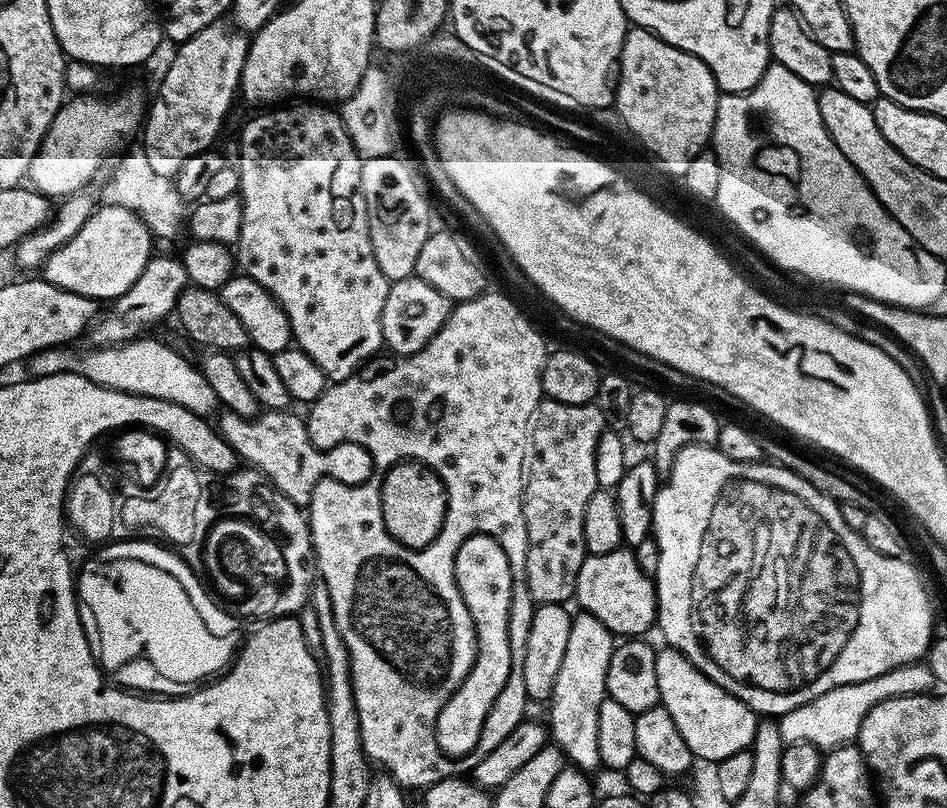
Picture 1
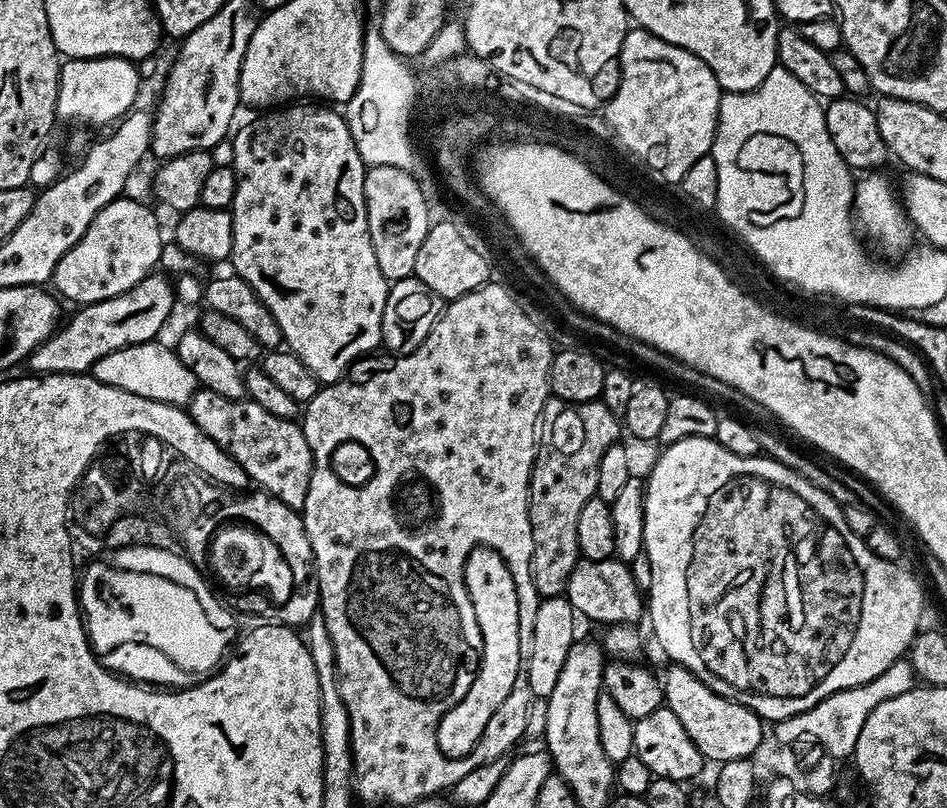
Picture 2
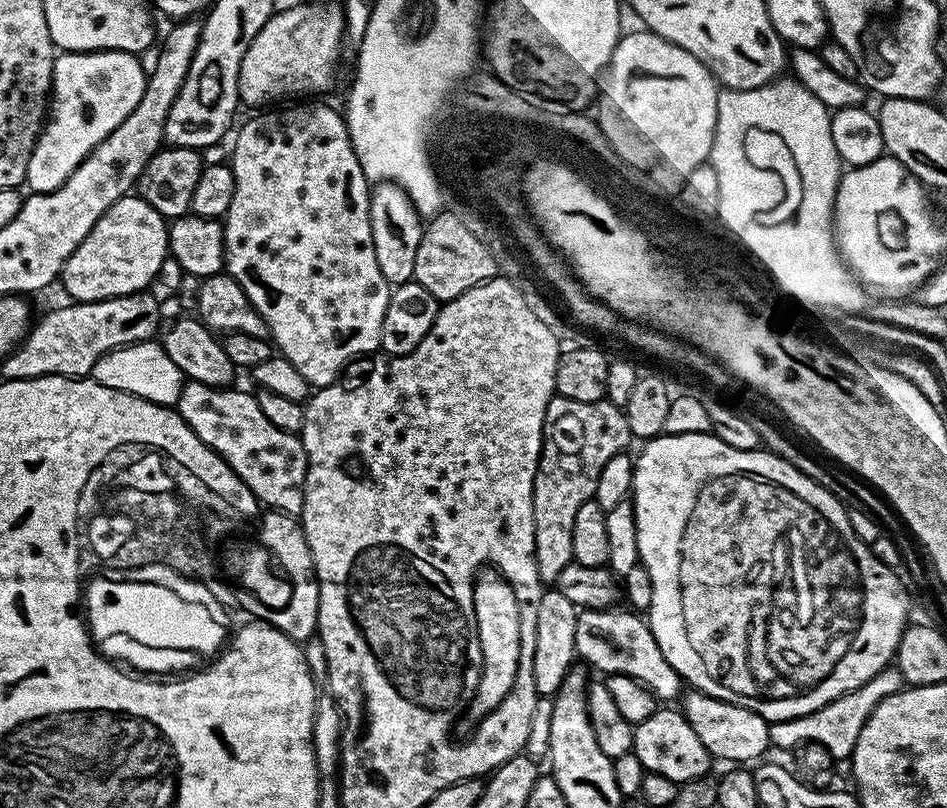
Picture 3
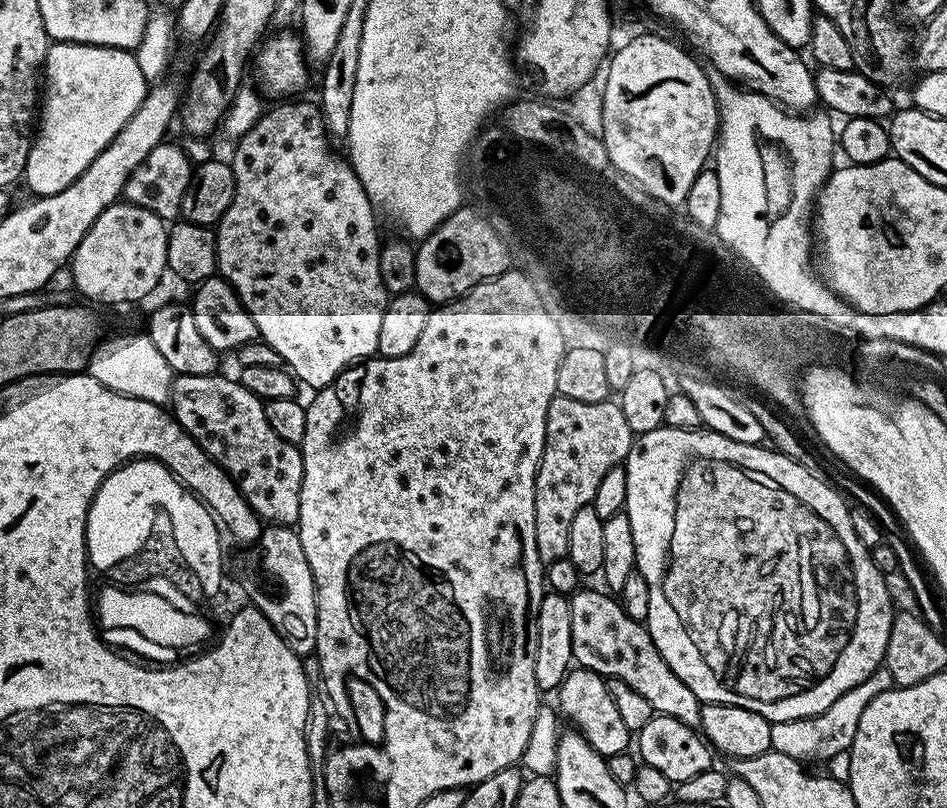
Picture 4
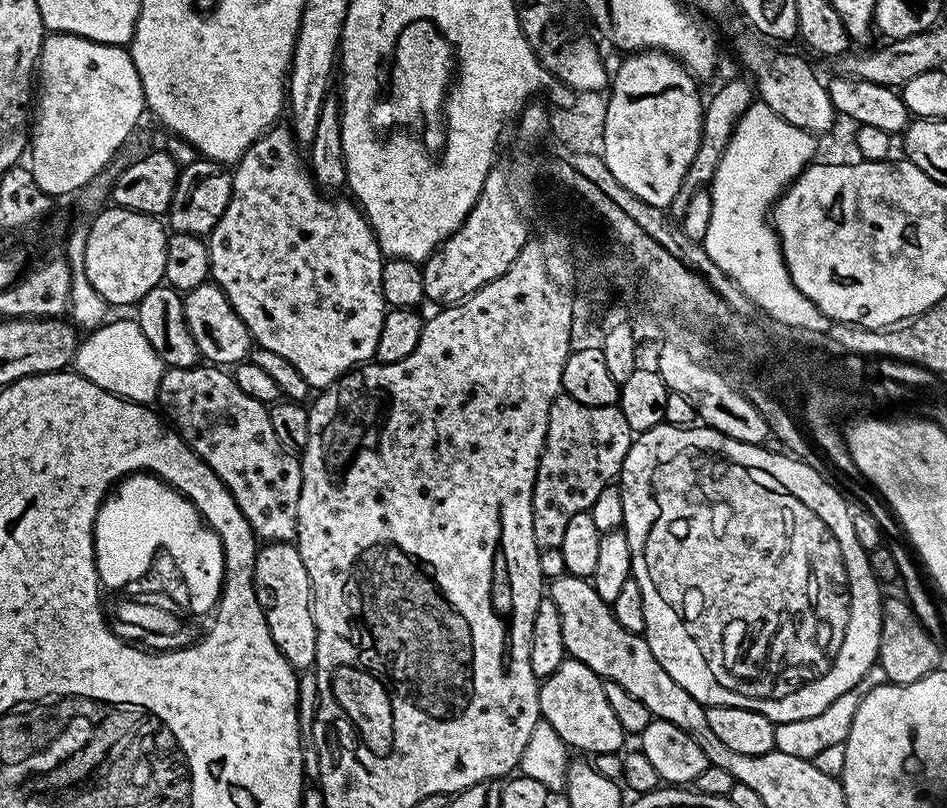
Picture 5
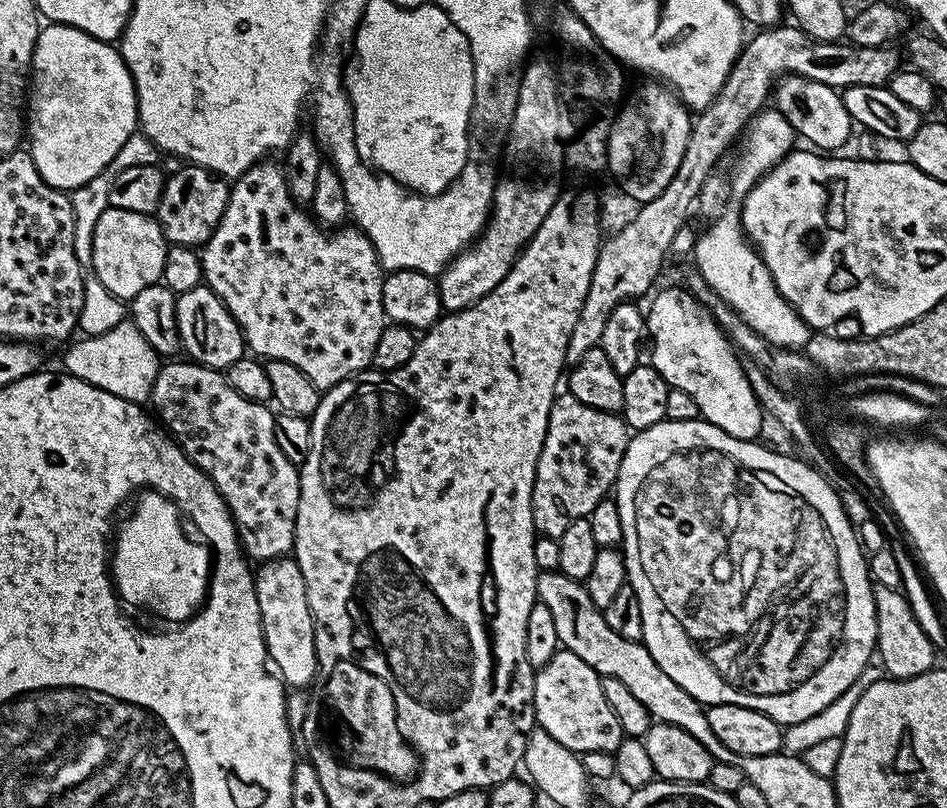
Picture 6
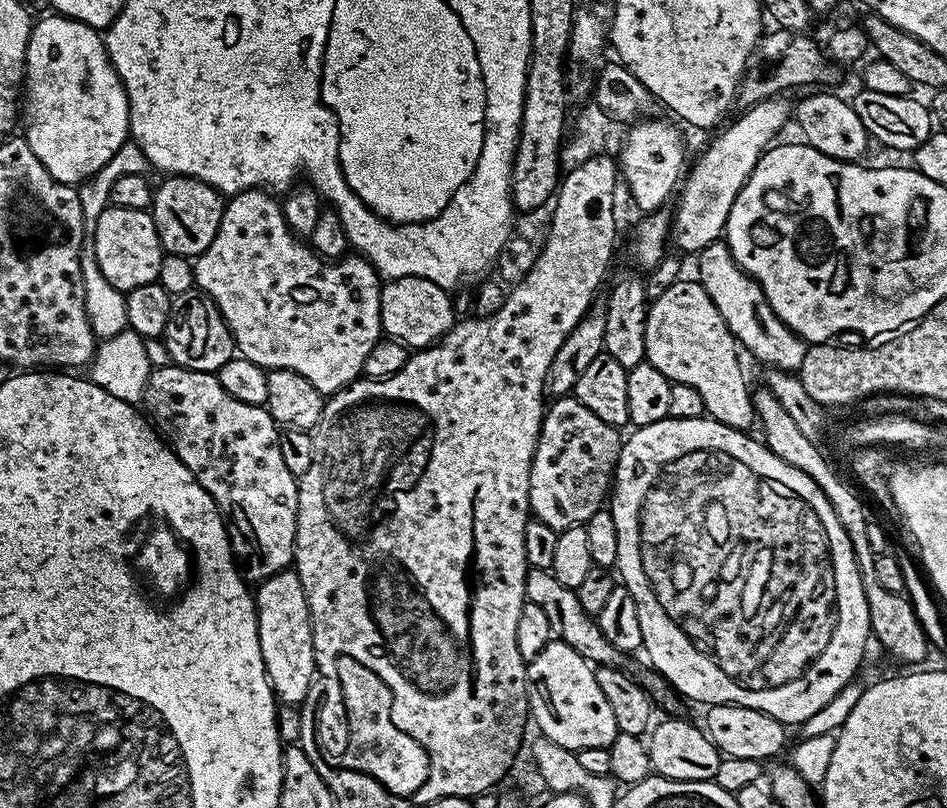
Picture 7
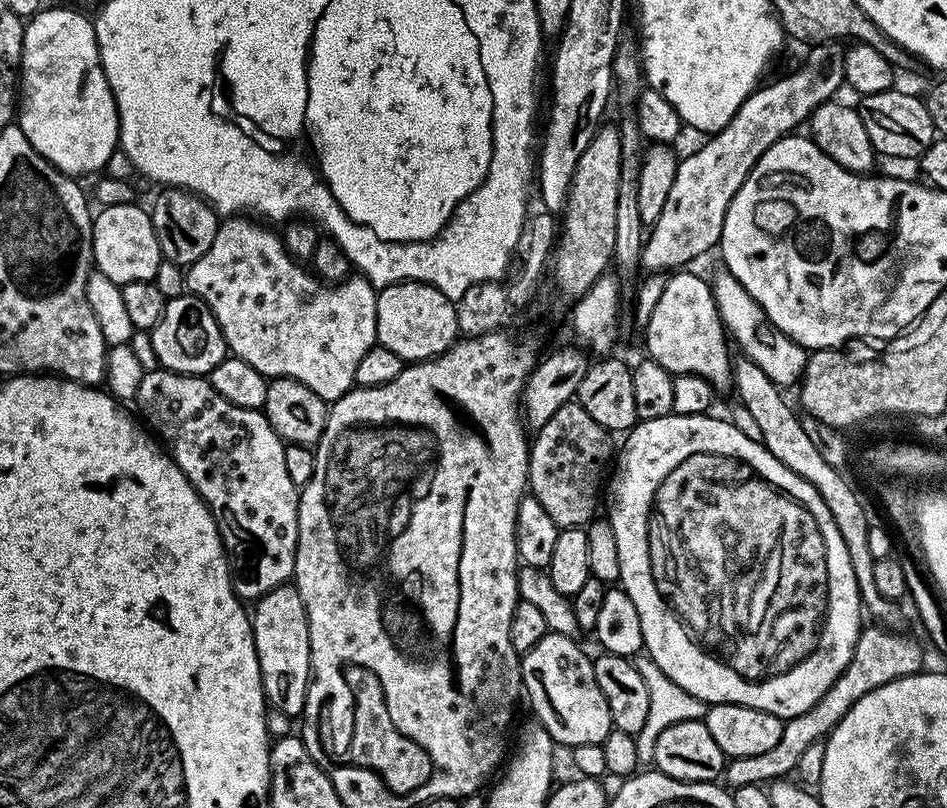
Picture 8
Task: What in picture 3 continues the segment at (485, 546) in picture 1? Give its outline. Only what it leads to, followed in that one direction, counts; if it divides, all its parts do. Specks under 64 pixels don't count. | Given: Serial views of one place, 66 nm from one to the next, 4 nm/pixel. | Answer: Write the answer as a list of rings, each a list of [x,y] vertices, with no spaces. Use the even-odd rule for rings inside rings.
[[[486,566],[477,573],[473,584],[474,610],[478,638],[482,646],[483,670],[479,686],[468,707],[469,717],[483,719],[511,695],[517,678],[521,652],[521,616],[516,592],[495,568]]]

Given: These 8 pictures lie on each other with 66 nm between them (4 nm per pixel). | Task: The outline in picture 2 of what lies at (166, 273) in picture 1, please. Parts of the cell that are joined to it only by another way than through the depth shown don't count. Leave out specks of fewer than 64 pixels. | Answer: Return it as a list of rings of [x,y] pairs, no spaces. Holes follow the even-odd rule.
[[[156,270],[114,298],[77,307],[69,324],[67,321],[55,336],[33,350],[26,361],[27,367],[32,367],[29,369],[36,374],[84,374],[114,350],[153,343],[176,304],[171,282],[164,272]]]

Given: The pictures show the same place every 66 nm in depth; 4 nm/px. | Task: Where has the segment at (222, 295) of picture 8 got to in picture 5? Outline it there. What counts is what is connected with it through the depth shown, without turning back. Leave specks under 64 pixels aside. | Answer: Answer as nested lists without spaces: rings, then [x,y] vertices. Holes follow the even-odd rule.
[[[273,126],[268,129],[264,135],[259,136],[254,143],[246,150],[246,154],[242,154],[242,158],[237,160],[232,172],[232,197],[226,206],[226,214],[222,214],[222,218],[218,222],[218,226],[214,226],[214,230],[207,237],[206,243],[208,245],[208,253],[210,254],[210,276],[220,289],[226,294],[226,298],[230,302],[230,306],[234,306],[234,310],[238,314],[238,318],[242,318],[242,322],[246,322],[246,326],[250,330],[253,341],[259,347],[266,350],[274,350],[274,354],[282,354],[282,358],[286,358],[286,362],[290,362],[290,366],[294,366],[294,370],[298,370],[298,374],[302,374],[302,378],[306,378],[309,389],[323,390],[328,385],[340,379],[346,372],[351,372],[353,368],[371,361],[376,354],[376,347],[378,346],[378,334],[382,334],[382,322],[384,321],[384,313],[386,305],[384,303],[384,295],[382,294],[382,270],[384,269],[385,255],[380,251],[380,244],[376,241],[376,233],[372,231],[372,227],[368,224],[368,218],[363,211],[351,199],[348,200],[327,200],[327,195],[322,194],[320,188],[317,187],[316,181],[313,180],[309,165],[306,163],[305,157],[300,157],[301,149],[298,147],[291,131],[287,127]]]

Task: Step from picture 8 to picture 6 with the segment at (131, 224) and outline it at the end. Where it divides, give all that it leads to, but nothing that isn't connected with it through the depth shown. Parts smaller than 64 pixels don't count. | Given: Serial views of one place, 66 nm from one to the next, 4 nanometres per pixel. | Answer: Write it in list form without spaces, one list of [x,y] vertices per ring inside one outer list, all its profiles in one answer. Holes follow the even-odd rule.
[[[108,207],[94,226],[91,273],[110,294],[131,302],[148,286],[161,283],[169,245],[159,220],[146,214]]]

